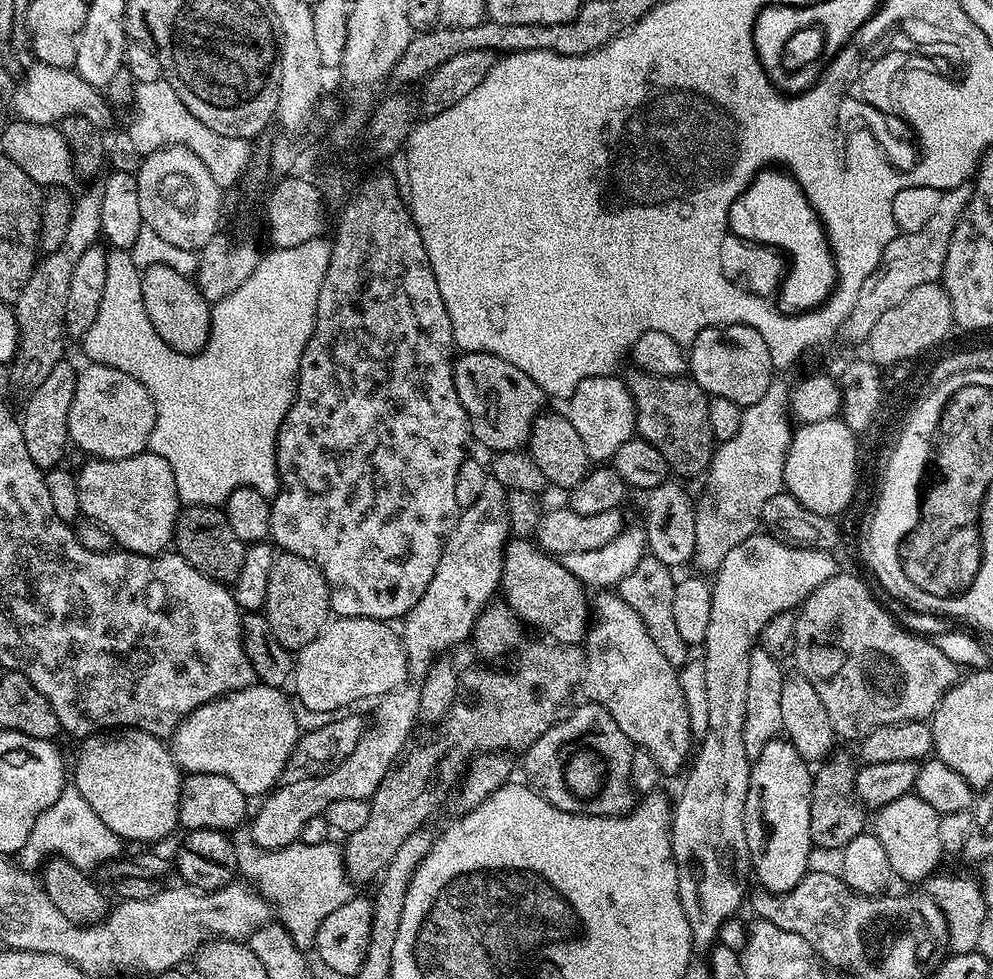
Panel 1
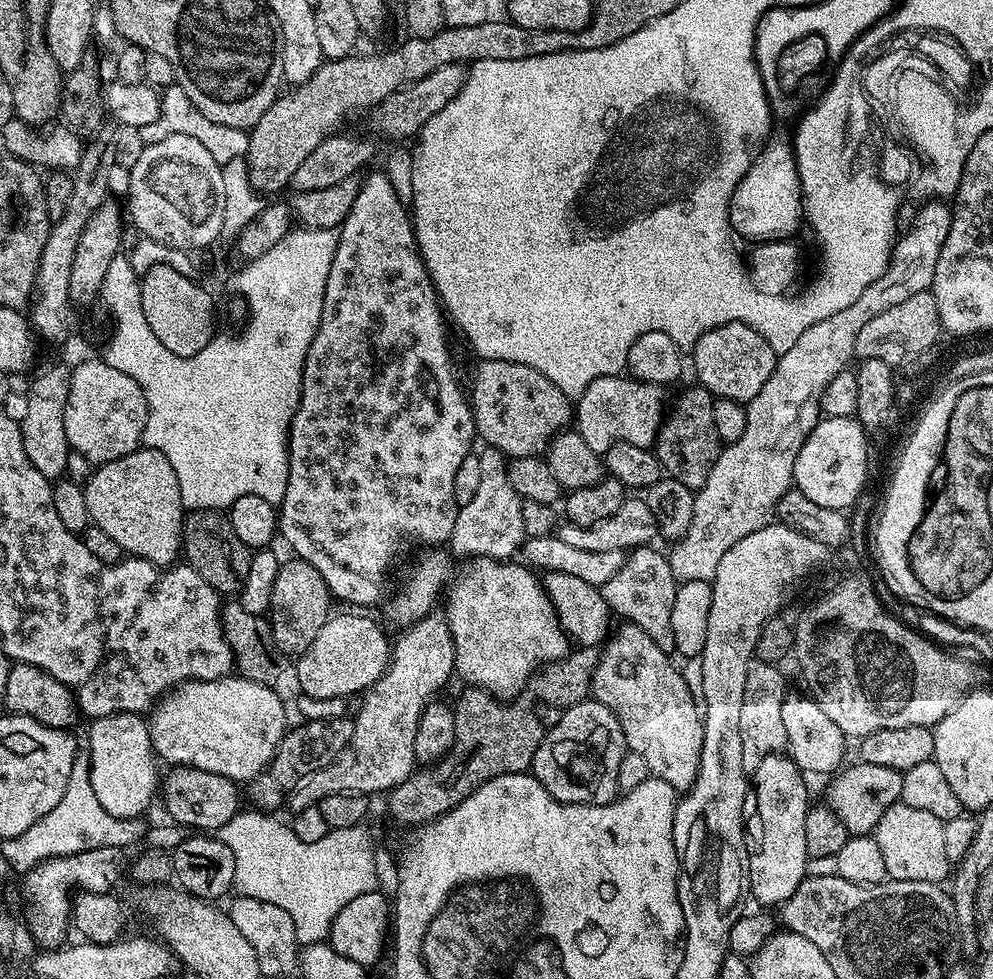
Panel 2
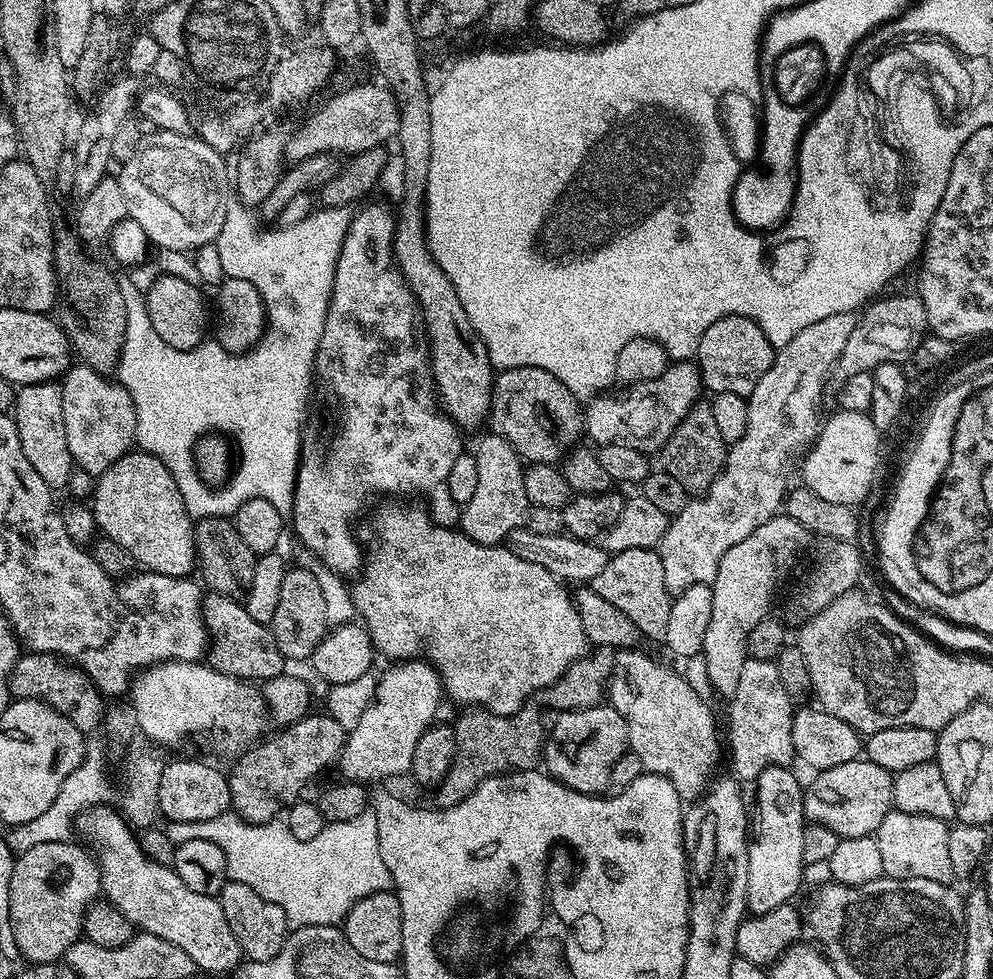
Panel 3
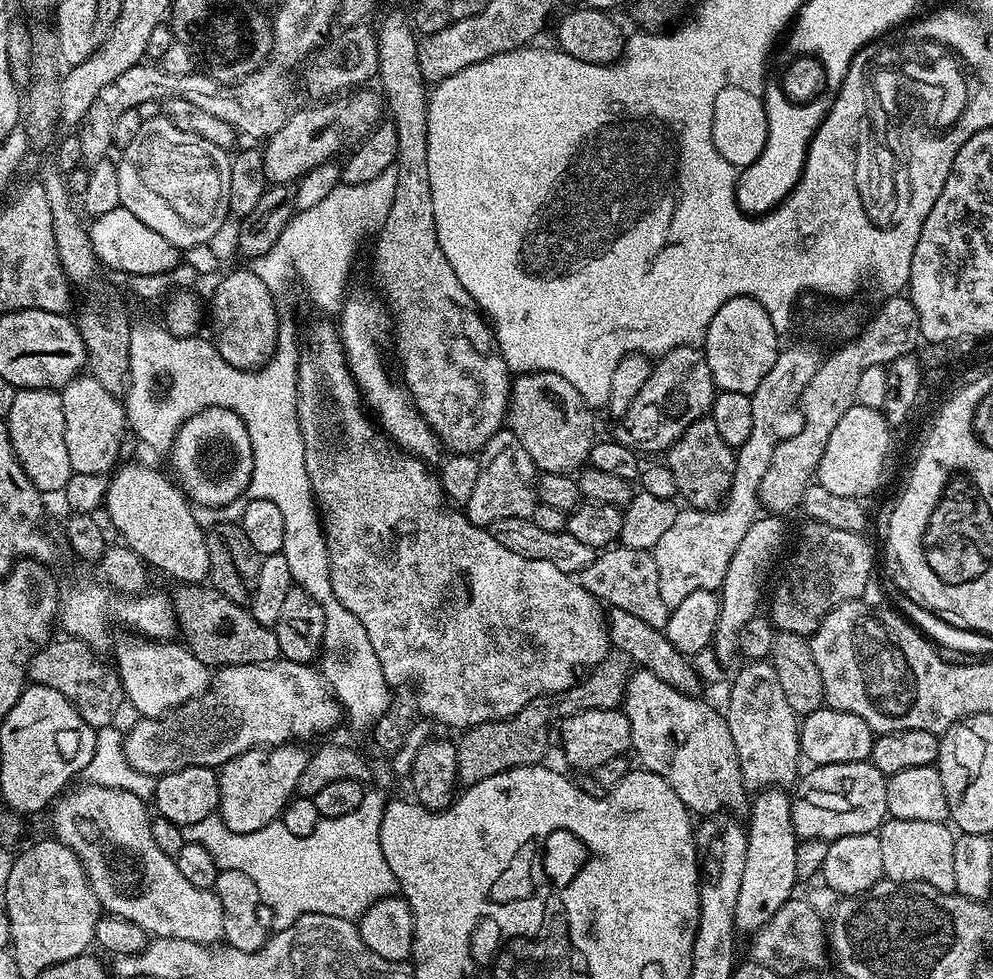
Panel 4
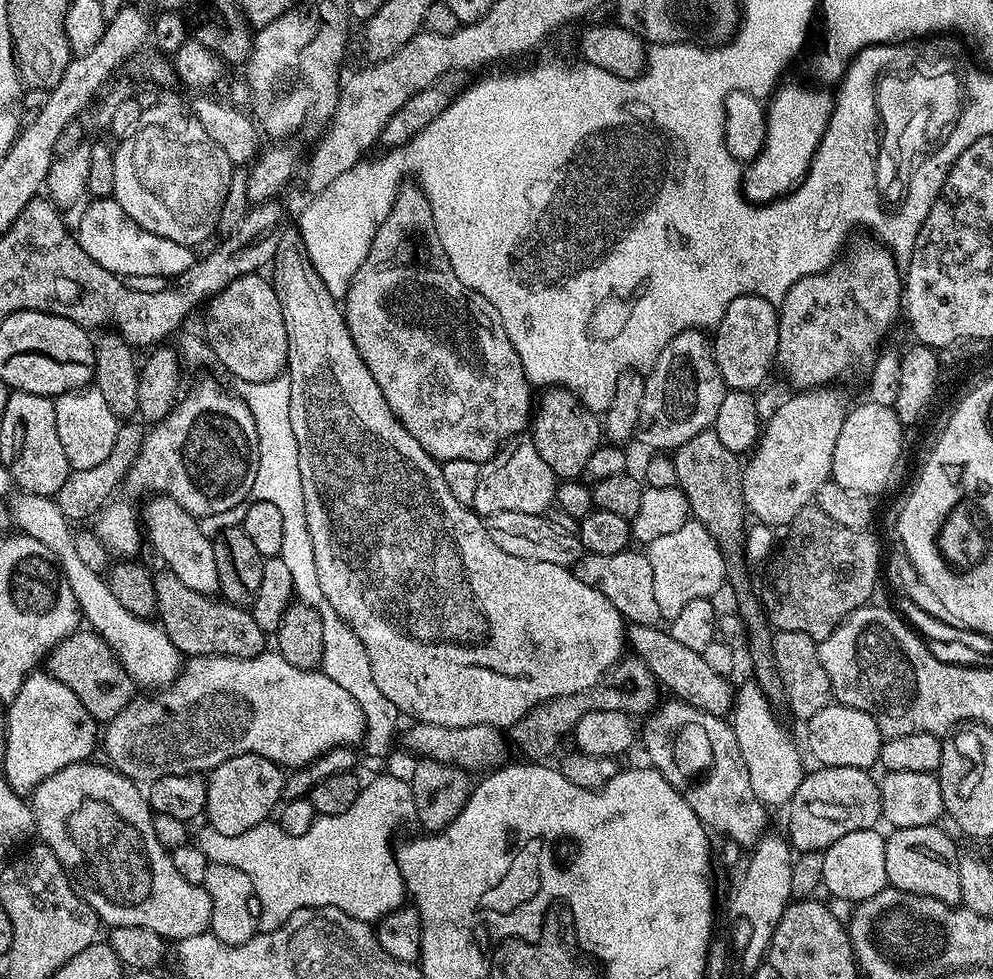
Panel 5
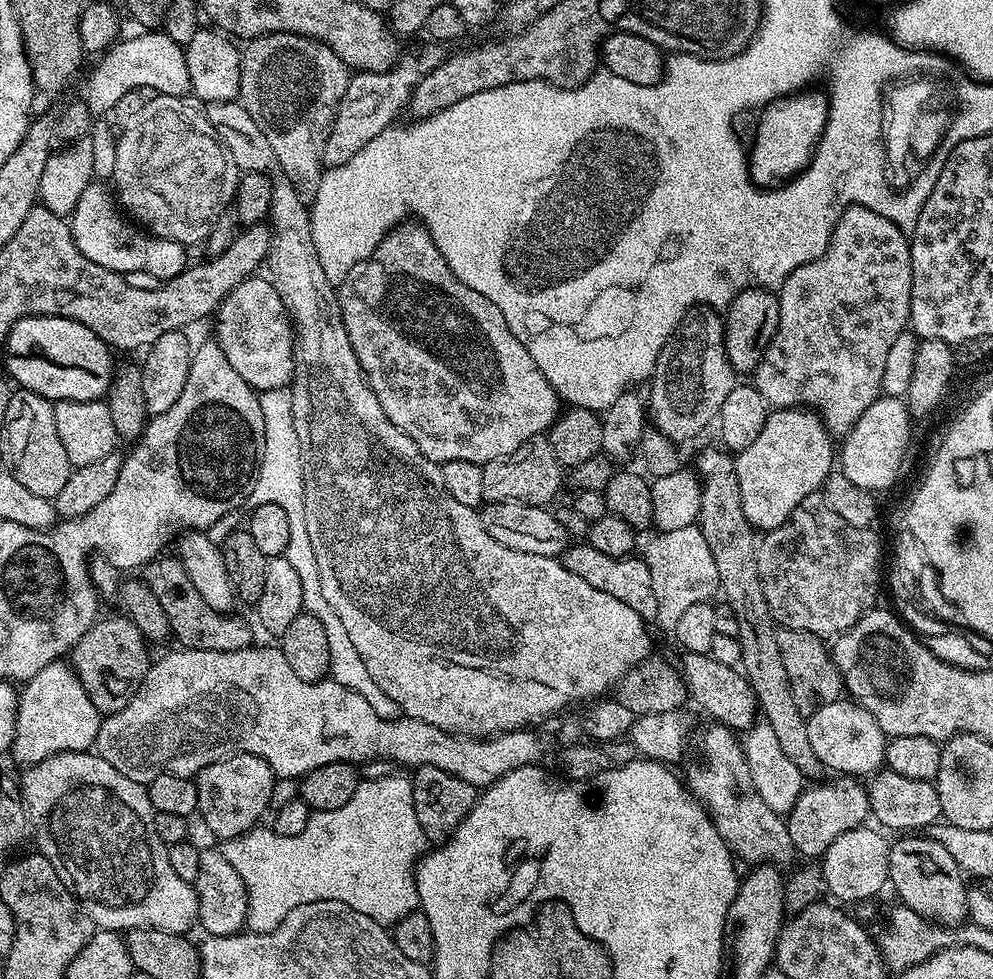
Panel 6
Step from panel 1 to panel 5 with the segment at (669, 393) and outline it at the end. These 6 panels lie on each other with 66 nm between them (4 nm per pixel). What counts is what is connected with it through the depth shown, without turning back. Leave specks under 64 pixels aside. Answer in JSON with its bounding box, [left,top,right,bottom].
[671,431,746,577]

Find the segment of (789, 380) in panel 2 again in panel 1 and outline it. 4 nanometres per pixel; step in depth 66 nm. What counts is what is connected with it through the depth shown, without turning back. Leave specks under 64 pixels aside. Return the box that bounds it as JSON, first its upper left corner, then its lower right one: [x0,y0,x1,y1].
[691,183,971,573]

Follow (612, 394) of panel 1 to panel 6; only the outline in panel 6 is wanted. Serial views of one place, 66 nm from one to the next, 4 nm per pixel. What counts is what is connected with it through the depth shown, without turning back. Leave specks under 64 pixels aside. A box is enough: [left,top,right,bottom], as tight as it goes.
[646,306,738,442]

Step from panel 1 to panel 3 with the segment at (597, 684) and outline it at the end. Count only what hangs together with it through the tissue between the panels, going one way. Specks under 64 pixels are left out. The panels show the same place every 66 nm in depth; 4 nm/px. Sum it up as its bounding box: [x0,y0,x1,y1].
[606,647,722,802]

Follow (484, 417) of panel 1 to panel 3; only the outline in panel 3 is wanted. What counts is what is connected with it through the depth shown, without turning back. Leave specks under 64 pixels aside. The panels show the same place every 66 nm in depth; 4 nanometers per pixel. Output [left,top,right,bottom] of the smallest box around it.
[490,368,585,465]

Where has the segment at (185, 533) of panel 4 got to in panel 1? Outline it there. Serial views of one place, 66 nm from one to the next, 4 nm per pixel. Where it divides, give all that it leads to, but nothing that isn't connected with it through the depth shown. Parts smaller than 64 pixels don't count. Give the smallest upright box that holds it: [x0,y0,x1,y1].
[76,450,181,556]

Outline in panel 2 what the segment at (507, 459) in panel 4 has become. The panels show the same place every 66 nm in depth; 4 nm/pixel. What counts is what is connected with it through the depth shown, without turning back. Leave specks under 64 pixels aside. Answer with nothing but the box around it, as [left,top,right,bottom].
[450,447,526,560]

